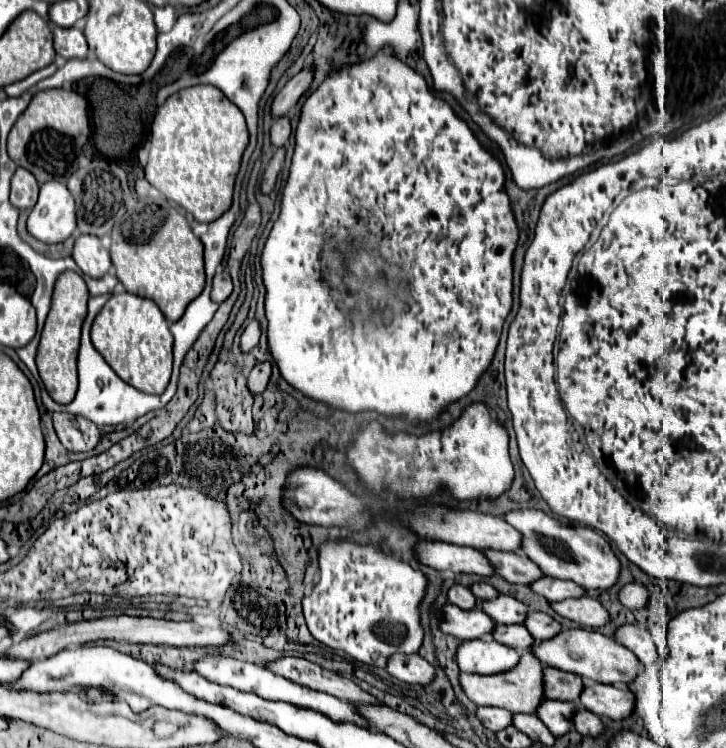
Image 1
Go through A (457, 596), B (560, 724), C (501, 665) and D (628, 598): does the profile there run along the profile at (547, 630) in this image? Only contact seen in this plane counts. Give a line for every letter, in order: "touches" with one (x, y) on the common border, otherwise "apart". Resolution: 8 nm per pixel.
A: apart
B: apart
C: apart
D: apart

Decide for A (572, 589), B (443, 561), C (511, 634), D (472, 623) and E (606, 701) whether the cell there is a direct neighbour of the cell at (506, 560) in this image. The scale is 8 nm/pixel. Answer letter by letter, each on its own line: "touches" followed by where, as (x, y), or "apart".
A: touches (536, 579)
B: touches (489, 561)
C: apart
D: apart
E: apart

